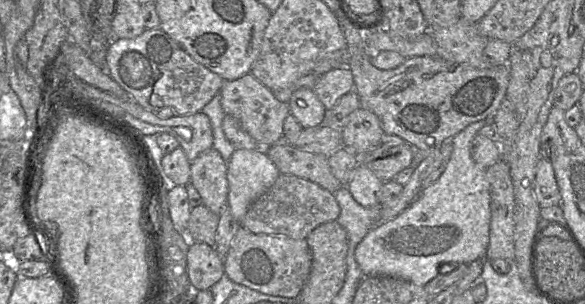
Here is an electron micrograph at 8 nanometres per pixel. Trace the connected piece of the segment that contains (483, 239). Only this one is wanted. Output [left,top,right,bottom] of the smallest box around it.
[355,118,492,286]

